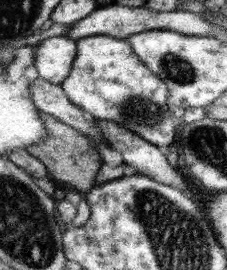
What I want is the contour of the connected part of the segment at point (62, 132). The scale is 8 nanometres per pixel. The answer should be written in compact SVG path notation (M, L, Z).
M42 113L42 119L50 135L38 144L31 144L26 150L46 165L50 178L75 187L75 191L79 193L89 192L95 185L96 175L104 163L96 146L86 134L82 134L74 126L46 113Z

